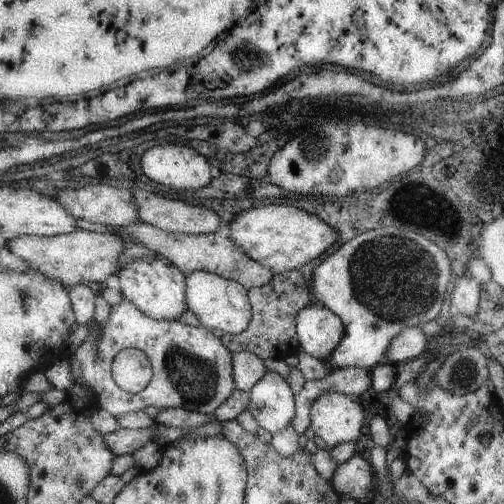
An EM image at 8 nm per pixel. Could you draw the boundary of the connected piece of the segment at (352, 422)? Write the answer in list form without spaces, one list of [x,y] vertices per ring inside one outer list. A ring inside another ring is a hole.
[[[323,392],[309,410],[311,429],[329,449],[353,442],[361,434],[363,410],[356,398],[339,392]]]

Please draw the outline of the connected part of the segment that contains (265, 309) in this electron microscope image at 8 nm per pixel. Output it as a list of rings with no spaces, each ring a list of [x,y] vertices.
[[[295,269],[283,273],[273,273],[267,284],[259,286],[259,288],[250,288],[247,291],[247,298],[251,307],[249,324],[239,334],[223,333],[220,336],[223,346],[232,353],[252,352],[261,360],[266,358],[283,360],[286,356],[296,355],[300,344],[298,336],[295,334],[295,314],[304,306],[314,302],[308,281],[305,281],[305,278]]]

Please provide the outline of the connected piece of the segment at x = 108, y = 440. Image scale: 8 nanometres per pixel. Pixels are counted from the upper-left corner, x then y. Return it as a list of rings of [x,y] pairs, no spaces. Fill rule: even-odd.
[[[155,424],[153,428],[149,427],[145,430],[122,429],[103,434],[103,444],[107,446],[109,452],[113,452],[113,456],[121,456],[122,454],[130,454],[137,448],[141,448],[145,442],[151,441],[151,436],[155,432]]]

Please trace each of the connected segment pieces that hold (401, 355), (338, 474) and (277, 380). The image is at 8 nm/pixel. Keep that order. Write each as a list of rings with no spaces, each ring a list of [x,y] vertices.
[[[420,327],[403,328],[395,338],[391,338],[391,342],[385,350],[385,361],[395,364],[401,360],[416,359],[426,350],[426,338]]]
[[[355,453],[349,460],[335,467],[330,484],[341,499],[363,498],[373,488],[373,472],[371,464],[358,453]]]
[[[266,371],[248,390],[249,406],[247,410],[255,419],[259,428],[275,434],[290,424],[293,418],[293,394],[278,373]]]

